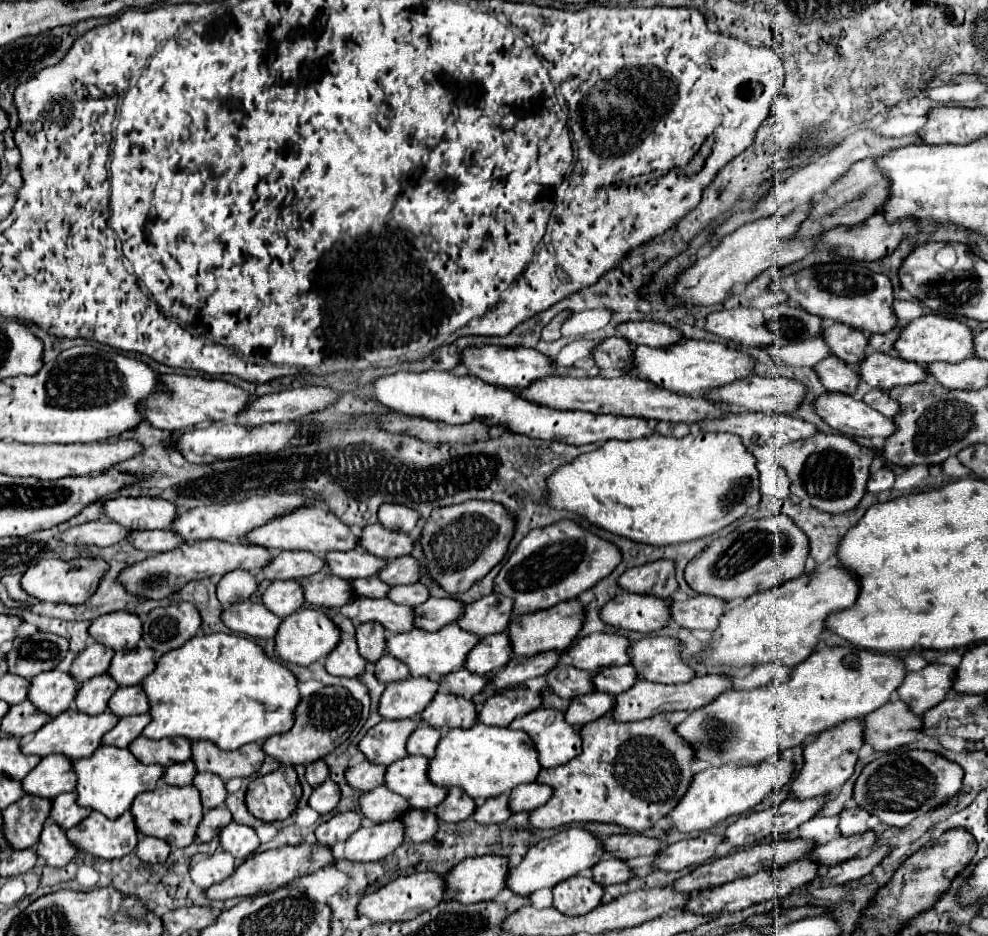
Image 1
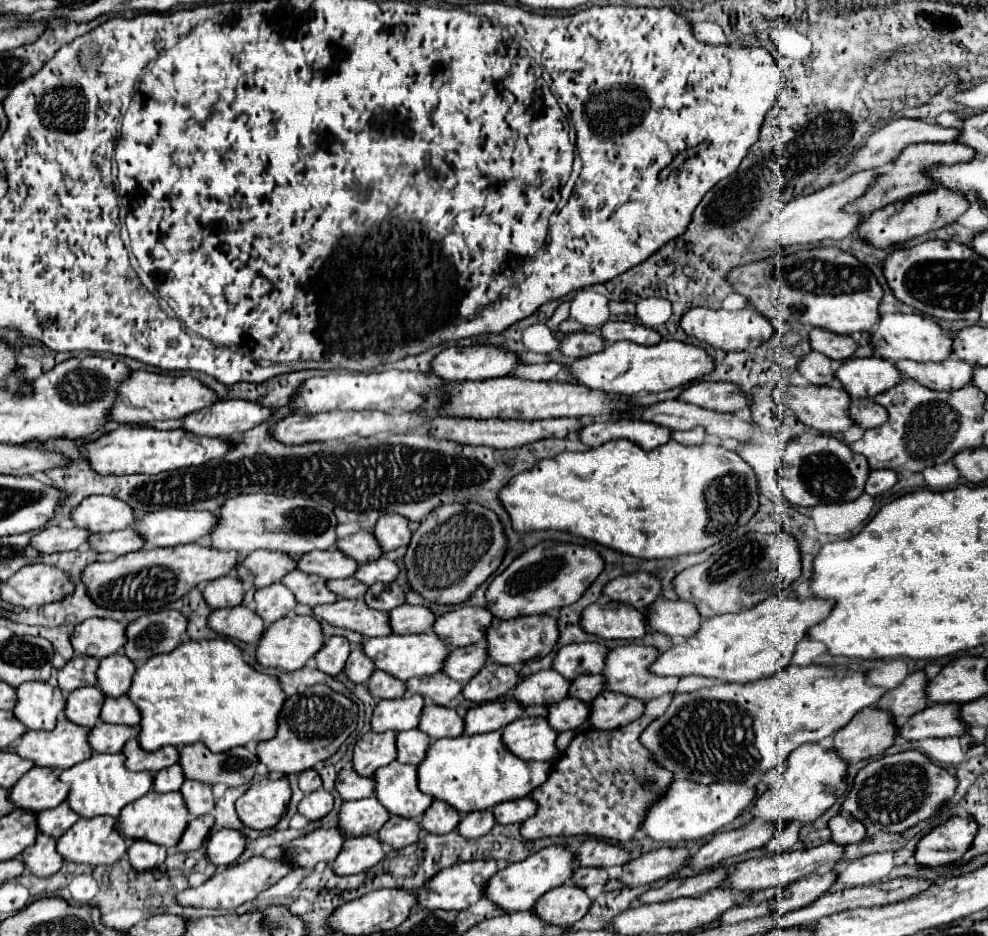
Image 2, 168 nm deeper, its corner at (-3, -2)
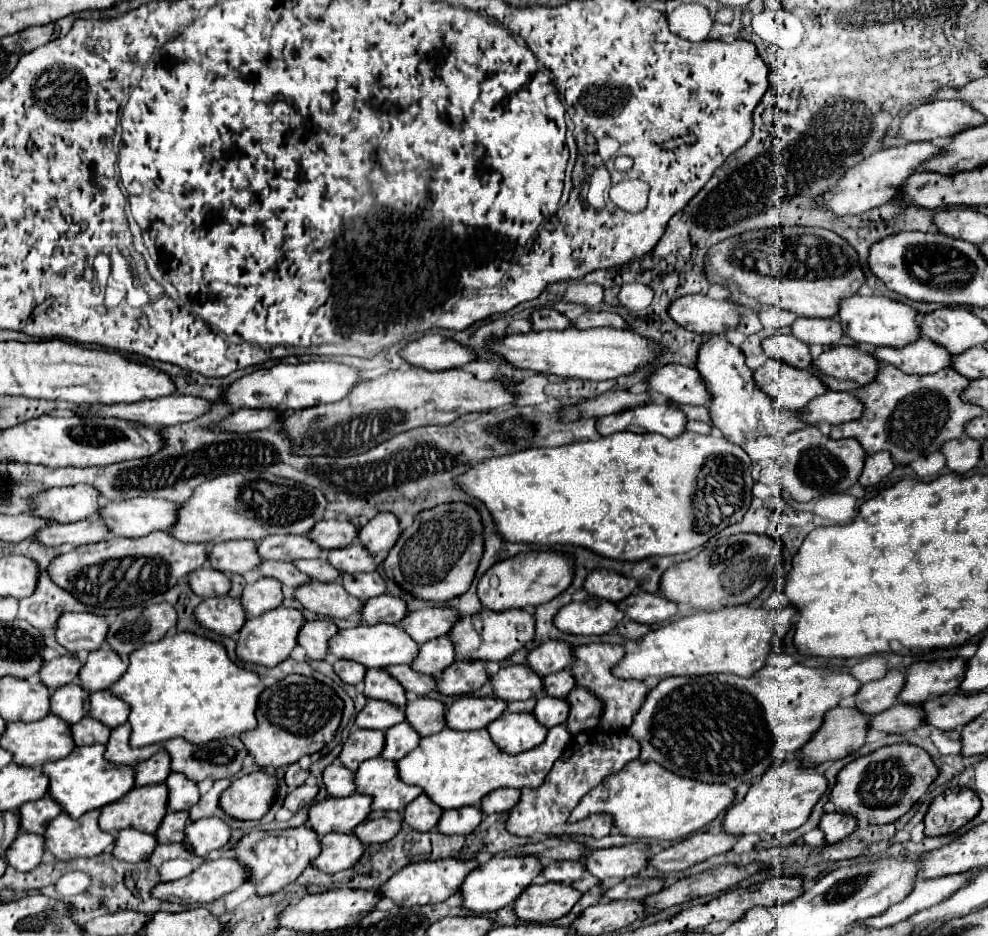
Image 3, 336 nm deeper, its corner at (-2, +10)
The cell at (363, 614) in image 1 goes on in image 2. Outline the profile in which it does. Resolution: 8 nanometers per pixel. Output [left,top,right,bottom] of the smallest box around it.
[314,600,390,636]

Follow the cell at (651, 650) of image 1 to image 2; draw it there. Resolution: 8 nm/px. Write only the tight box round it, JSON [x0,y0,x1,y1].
[602,644,678,702]

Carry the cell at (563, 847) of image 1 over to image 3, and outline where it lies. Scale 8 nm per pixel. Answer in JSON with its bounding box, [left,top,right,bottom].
[461,856,543,914]

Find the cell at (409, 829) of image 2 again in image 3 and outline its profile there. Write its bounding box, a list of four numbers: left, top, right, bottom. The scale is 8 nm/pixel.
[353,812,401,844]

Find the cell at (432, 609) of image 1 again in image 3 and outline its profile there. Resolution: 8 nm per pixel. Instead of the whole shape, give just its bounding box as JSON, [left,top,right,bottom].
[361,594,409,624]

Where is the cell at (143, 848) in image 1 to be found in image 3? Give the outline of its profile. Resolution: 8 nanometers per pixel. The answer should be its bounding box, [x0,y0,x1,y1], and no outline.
[113,828,157,862]

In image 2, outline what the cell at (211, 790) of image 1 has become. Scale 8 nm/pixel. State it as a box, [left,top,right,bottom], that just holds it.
[180,780,214,816]

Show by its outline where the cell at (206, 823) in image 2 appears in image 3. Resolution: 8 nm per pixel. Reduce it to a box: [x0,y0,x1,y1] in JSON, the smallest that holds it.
[155,812,189,844]

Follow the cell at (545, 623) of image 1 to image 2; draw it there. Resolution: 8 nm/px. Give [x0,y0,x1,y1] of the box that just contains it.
[486,616,558,666]

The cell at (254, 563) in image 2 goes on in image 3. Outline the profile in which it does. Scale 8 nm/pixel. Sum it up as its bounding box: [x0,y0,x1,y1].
[209,540,261,574]

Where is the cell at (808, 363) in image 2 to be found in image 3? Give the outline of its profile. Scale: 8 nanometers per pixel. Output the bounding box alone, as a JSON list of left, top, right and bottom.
[763,334,813,368]

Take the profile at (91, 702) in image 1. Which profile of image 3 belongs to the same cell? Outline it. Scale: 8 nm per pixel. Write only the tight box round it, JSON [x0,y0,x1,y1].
[51,684,89,724]

